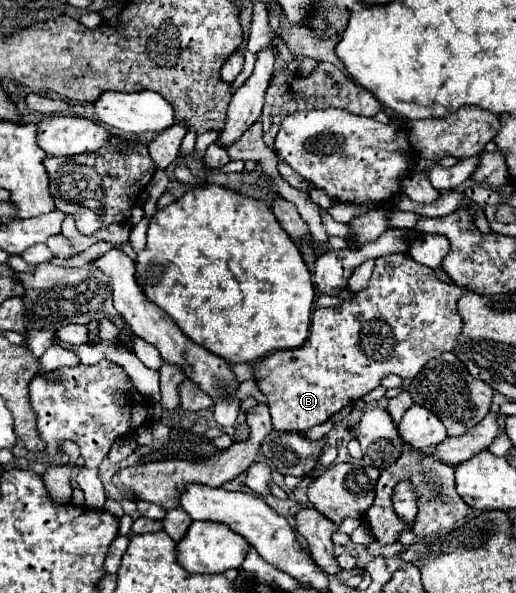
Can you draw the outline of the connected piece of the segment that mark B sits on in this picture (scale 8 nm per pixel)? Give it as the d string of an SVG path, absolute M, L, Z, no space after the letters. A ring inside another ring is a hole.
M383 255L377 259L375 267L381 267L381 277L379 271L373 269L367 287L353 293L349 301L339 307L313 311L309 337L301 347L275 351L253 365L255 381L269 401L267 405L271 409L275 429L307 431L325 423L341 407L379 387L383 375L395 373L401 379L413 379L429 359L435 359L457 345L457 337L461 335L457 301L463 293L467 293L467 289L443 283L429 267L415 263L409 255Z

